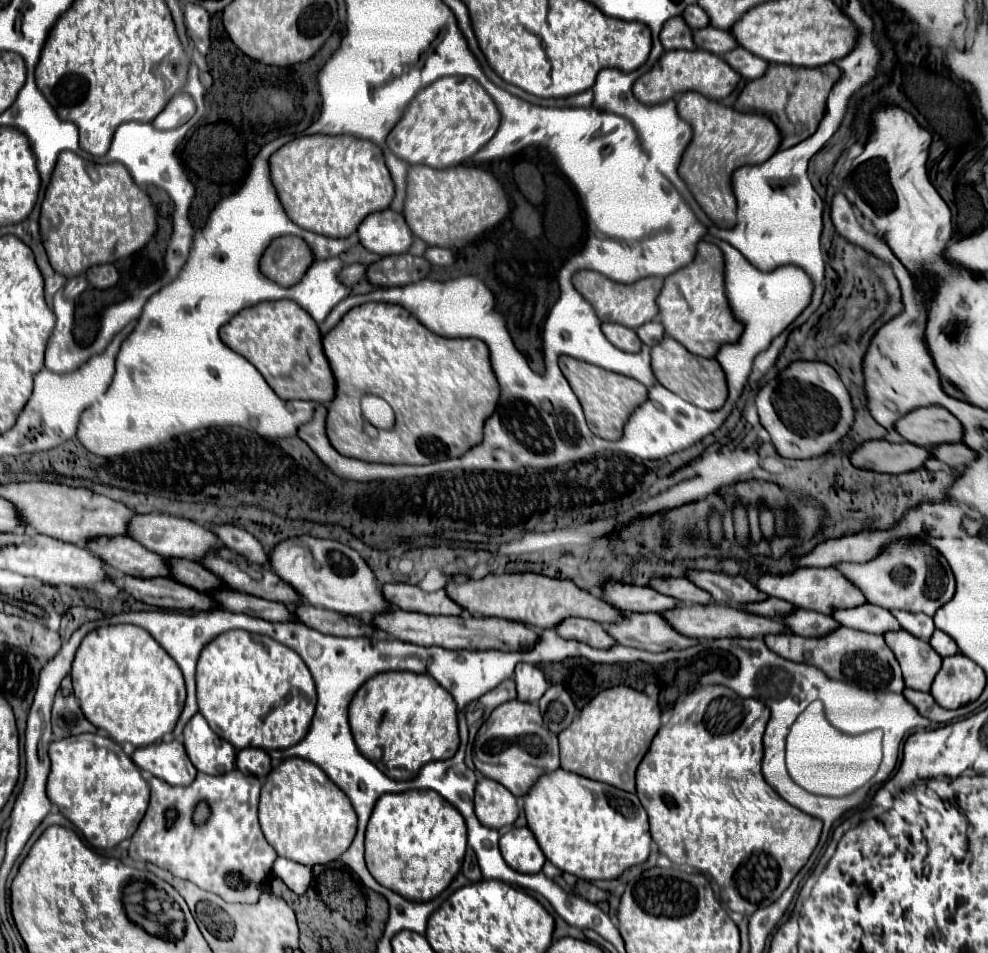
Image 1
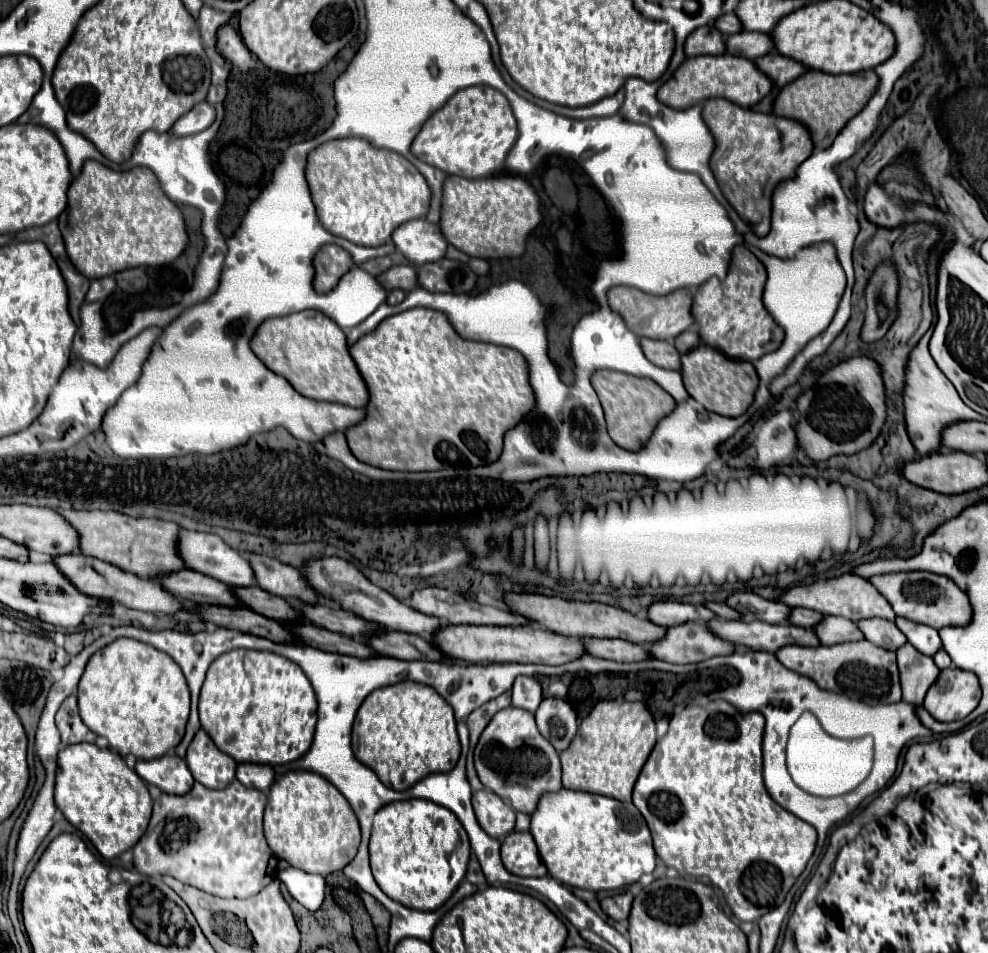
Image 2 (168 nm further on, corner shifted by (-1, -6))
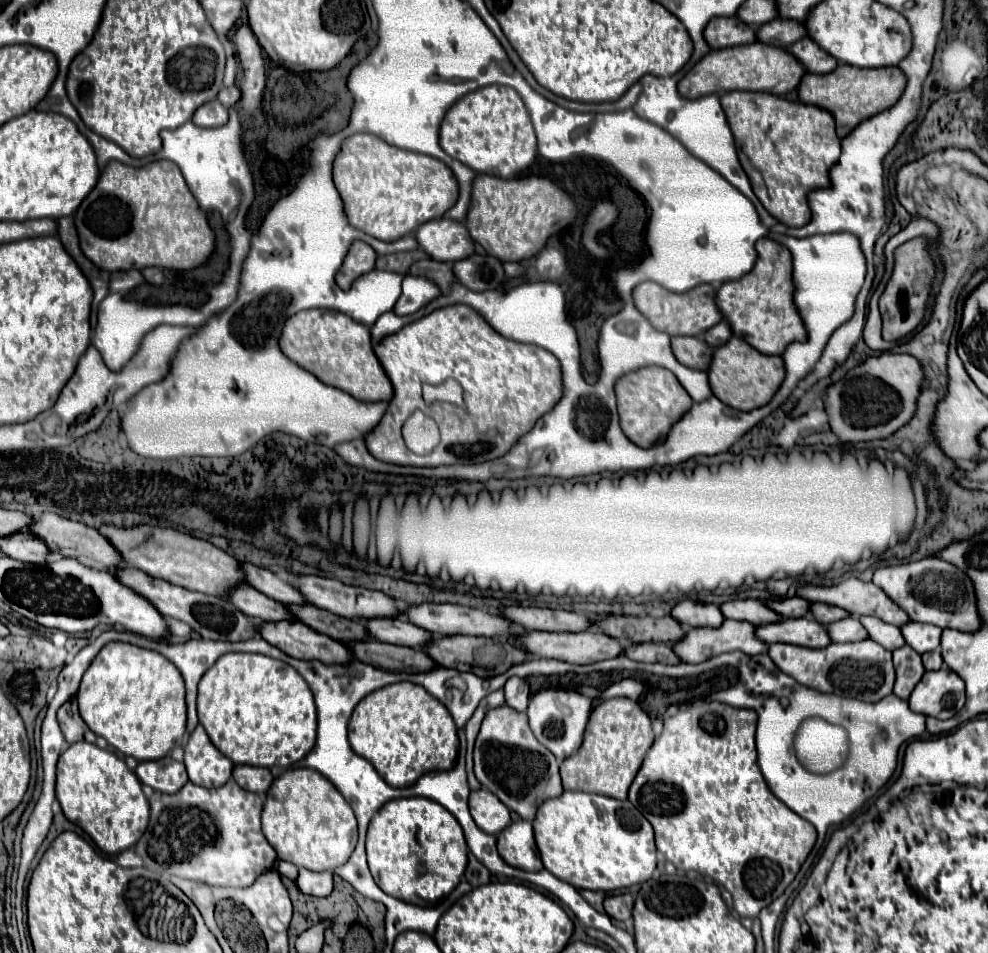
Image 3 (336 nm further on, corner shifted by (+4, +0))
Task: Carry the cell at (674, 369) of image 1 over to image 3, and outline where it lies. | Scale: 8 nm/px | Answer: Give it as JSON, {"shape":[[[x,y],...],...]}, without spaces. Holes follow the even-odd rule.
{"shape":[[[739,335],[715,351],[711,369],[709,369],[709,381],[711,381],[713,395],[721,399],[725,405],[739,409],[739,411],[751,411],[755,407],[767,405],[777,393],[779,383],[783,383],[783,379],[785,379],[783,359],[767,357],[761,351],[755,351],[755,347],[751,347]]]}

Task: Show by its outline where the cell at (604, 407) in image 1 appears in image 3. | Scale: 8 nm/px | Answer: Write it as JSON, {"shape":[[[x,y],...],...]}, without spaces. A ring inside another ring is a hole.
{"shape":[[[643,367],[621,377],[615,385],[621,429],[639,447],[653,447],[665,441],[669,429],[691,409],[693,399],[687,395],[679,379],[663,367]]]}

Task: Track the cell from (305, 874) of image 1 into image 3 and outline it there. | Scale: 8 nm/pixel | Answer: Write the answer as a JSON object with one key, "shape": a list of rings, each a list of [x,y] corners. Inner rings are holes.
{"shape":[[[299,869],[299,879],[297,887],[315,897],[327,897],[333,891],[333,873],[323,871],[323,873],[311,873],[309,869]]]}

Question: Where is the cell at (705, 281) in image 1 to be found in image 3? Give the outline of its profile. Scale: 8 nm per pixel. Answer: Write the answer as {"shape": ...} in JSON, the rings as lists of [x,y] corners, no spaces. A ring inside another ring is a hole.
{"shape":[[[773,239],[757,243],[757,265],[749,275],[723,283],[717,293],[717,307],[731,323],[735,335],[747,337],[747,343],[765,355],[781,355],[787,345],[807,339],[807,329],[795,311],[795,285],[791,279],[791,251]]]}

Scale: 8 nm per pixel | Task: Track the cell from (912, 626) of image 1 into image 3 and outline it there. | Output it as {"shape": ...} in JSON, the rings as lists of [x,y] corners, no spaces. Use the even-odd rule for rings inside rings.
{"shape":[[[909,621],[907,625],[901,627],[901,633],[903,633],[907,645],[911,649],[915,649],[919,655],[923,655],[923,653],[935,651],[939,647],[939,639],[941,639],[943,631],[941,631],[941,627],[935,627],[935,625]]]}

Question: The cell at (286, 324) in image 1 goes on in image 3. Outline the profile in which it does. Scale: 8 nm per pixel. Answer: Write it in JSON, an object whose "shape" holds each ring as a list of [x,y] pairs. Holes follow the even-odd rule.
{"shape":[[[327,309],[301,311],[287,319],[279,343],[283,353],[291,361],[299,363],[301,367],[317,375],[323,383],[343,389],[359,401],[391,401],[393,387],[373,351],[371,331],[367,325],[357,323],[349,315]],[[347,355],[351,355],[353,361],[343,361],[341,365],[341,359],[345,359]]]}

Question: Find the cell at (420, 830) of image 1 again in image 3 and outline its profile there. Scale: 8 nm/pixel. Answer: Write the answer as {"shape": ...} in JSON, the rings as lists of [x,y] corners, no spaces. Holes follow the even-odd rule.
{"shape":[[[425,797],[393,799],[369,823],[367,861],[375,883],[387,895],[413,905],[427,907],[447,897],[465,873],[467,853],[457,819],[445,807]]]}

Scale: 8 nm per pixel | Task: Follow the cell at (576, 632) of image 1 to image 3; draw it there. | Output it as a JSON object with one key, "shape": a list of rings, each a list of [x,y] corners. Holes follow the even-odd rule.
{"shape":[[[639,643],[625,649],[625,655],[635,661],[643,663],[667,663],[667,665],[679,665],[679,657],[673,651],[671,643]]]}

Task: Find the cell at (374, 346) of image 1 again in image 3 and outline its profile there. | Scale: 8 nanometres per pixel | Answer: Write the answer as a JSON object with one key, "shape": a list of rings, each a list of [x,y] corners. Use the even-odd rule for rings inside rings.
{"shape":[[[451,305],[433,311],[431,315],[403,327],[399,333],[385,337],[375,347],[375,353],[393,383],[395,395],[389,401],[389,409],[383,415],[381,423],[365,437],[365,441],[371,455],[385,463],[439,467],[439,465],[453,465],[453,463],[483,463],[483,461],[503,457],[523,435],[527,435],[527,431],[531,431],[537,419],[543,417],[547,411],[551,411],[555,403],[563,397],[563,373],[555,355],[549,355],[549,351],[537,345],[525,345],[525,343],[505,339],[495,329],[491,329],[489,323],[469,305]],[[449,377],[457,379],[463,385],[467,411],[451,407],[447,403],[435,403],[433,407],[425,405],[421,397],[421,385],[443,383]],[[415,409],[421,409],[429,417],[433,417],[439,423],[439,431],[441,431],[441,443],[429,455],[423,457],[409,451],[401,437],[401,427]]]}

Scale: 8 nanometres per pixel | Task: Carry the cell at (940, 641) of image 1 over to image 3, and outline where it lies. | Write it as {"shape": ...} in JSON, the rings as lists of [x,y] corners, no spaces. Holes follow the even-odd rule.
{"shape":[[[931,651],[931,653],[923,653],[923,665],[927,671],[935,671],[935,669],[941,669],[943,665],[943,659],[941,659],[941,653],[939,651]]]}

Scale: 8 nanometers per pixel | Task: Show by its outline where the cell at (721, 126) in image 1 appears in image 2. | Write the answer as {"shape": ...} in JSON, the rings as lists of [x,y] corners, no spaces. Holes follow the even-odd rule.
{"shape":[[[706,99],[702,103],[702,119],[716,143],[710,157],[710,169],[724,197],[734,211],[750,223],[754,235],[766,235],[770,229],[770,193],[776,183],[792,177],[796,165],[812,153],[810,133],[798,121],[754,113],[726,99]]]}

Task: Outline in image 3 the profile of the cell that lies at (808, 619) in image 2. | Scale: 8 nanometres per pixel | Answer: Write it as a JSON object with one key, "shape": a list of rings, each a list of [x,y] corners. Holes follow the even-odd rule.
{"shape":[[[813,603],[811,605],[811,615],[823,623],[823,625],[831,625],[835,621],[841,621],[841,619],[847,619],[851,617],[851,613],[847,613],[845,609],[839,609],[835,605],[827,605],[827,603]]]}

